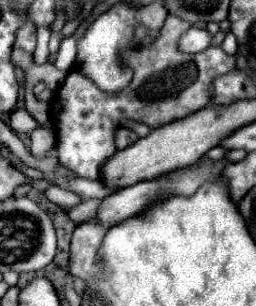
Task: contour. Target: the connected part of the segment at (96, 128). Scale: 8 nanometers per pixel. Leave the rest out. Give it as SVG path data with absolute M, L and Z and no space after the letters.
M167 16L159 38L149 50L127 50L123 62L135 72L133 82L119 94L101 92L89 78L79 72L69 72L65 84L57 90L53 104L55 134L59 146L59 162L75 174L99 180L101 166L117 152L115 132L121 120L143 122L151 128L163 126L171 120L189 116L205 108L211 100L209 88L215 76L227 74L235 68L235 58L221 52L221 48L207 48L199 54L183 54L177 50L179 36L189 28L177 16Z

